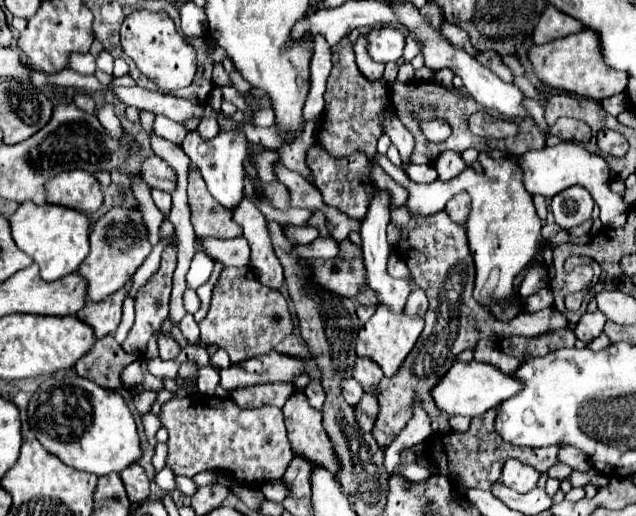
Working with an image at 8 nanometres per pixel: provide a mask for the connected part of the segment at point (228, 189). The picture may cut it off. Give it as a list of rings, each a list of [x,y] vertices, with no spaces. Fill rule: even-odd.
[[[223,129],[213,139],[205,141],[199,137],[199,133],[187,133],[183,141],[183,151],[189,155],[191,163],[197,165],[205,177],[205,183],[209,187],[209,193],[227,209],[235,209],[243,199],[243,161],[247,159],[249,147],[247,137],[241,133],[241,129]]]

